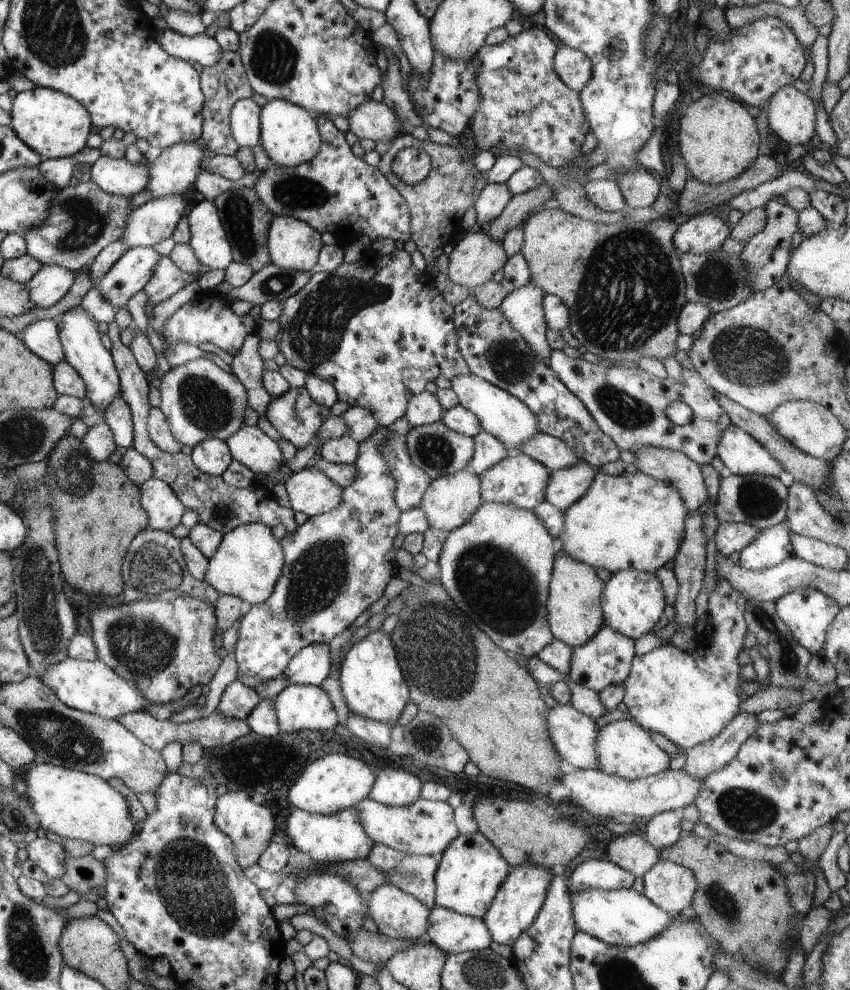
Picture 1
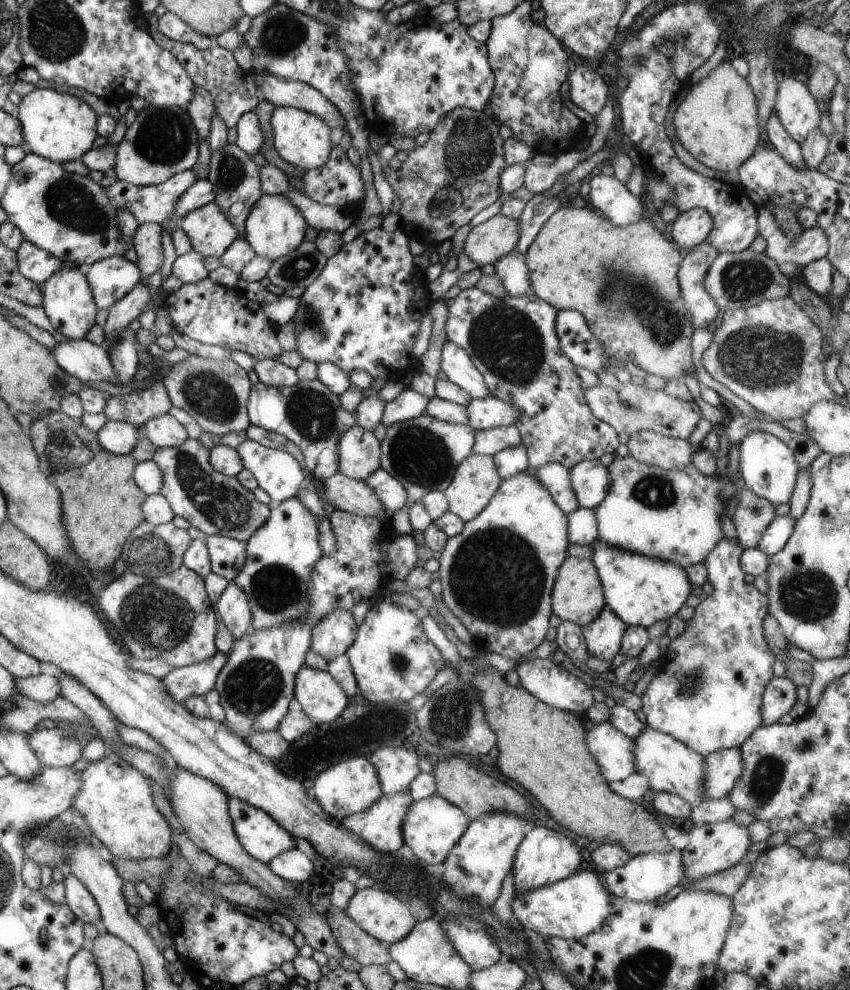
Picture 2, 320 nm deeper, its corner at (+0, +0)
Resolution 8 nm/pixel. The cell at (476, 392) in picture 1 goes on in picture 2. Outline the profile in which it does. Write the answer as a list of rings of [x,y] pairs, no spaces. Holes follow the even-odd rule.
[[[447,340],[442,347],[441,369],[448,381],[468,391],[473,399],[492,395],[468,353],[452,341]]]

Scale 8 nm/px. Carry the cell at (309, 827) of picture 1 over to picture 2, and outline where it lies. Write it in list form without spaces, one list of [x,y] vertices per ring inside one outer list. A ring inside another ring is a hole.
[[[408,792],[383,794],[370,808],[340,822],[377,851],[394,855],[405,845],[402,825],[413,802]]]

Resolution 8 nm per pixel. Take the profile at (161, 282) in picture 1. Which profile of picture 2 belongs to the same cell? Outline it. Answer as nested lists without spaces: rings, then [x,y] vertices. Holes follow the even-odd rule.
[[[142,223],[133,236],[134,250],[137,252],[137,267],[143,276],[160,270],[163,264],[161,244],[162,226],[158,223]]]

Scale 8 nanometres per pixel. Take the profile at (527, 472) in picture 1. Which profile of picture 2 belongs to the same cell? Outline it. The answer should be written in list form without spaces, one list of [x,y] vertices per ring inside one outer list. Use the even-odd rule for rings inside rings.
[[[548,463],[535,469],[528,468],[552,495],[554,502],[567,515],[572,514],[579,506],[576,493],[571,483],[570,471],[560,463]]]

